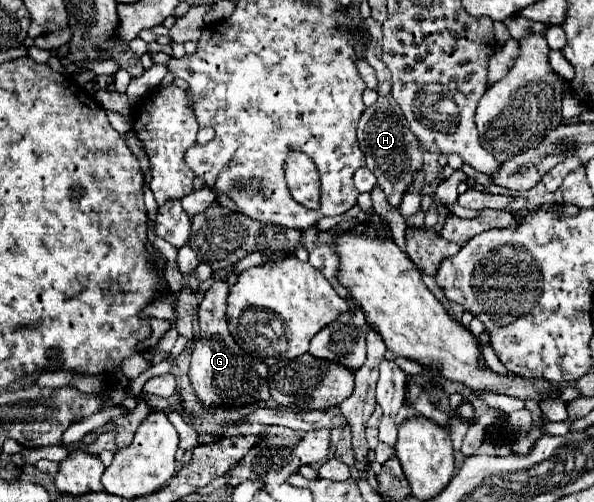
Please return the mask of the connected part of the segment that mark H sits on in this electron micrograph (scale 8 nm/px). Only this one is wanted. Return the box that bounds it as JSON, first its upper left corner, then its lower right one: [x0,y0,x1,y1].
[358,23,422,207]

